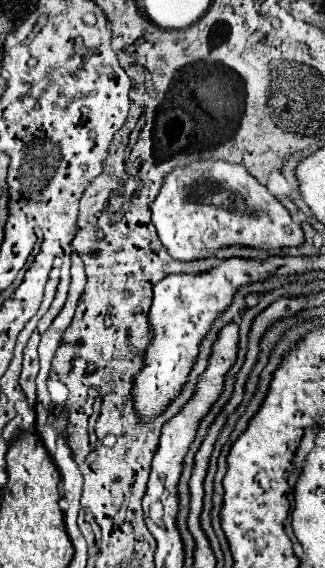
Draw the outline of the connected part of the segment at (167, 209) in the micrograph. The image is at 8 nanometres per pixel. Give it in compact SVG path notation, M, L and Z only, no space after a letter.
M195 160L189 168L173 168L151 204L151 218L159 240L177 260L209 256L215 248L231 244L273 250L303 242L301 226L291 220L287 208L245 166L225 160Z

